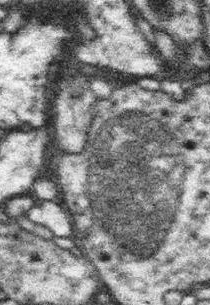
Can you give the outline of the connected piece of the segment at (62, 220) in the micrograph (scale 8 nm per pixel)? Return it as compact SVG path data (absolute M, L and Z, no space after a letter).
M50 199L34 205L27 212L27 217L40 226L46 226L58 238L73 238L72 219L65 206L58 199Z

